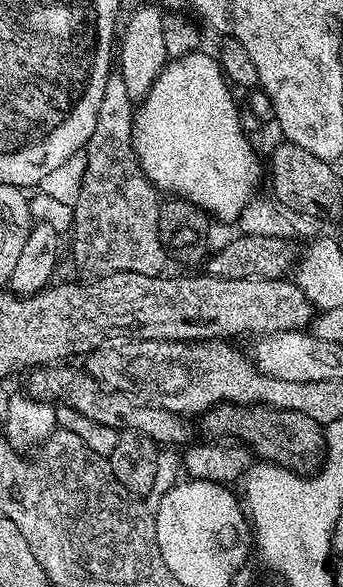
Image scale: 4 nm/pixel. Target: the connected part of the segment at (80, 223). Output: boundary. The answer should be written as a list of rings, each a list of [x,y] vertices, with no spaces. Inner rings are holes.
[[[111,70],[104,86],[104,98],[100,102],[100,110],[96,114],[96,130],[92,130],[92,138],[86,144],[84,153],[86,155],[86,169],[84,170],[83,184],[80,186],[79,200],[72,207],[74,213],[74,264],[83,272],[83,277],[97,278],[108,272],[135,272],[136,274],[148,274],[156,276],[167,271],[167,261],[158,252],[159,244],[154,244],[154,203],[160,200],[160,193],[154,187],[152,181],[146,177],[144,170],[138,161],[138,155],[134,153],[134,118],[135,107],[132,104],[132,97],[124,87],[124,78],[116,70]],[[138,188],[142,188],[142,220],[134,220],[134,212],[138,212]]]

